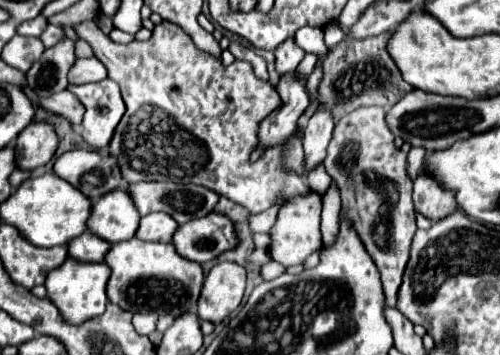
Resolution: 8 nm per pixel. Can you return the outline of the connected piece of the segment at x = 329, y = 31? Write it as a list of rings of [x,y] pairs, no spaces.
[[[336,20],[329,22],[323,29],[324,31],[324,42],[328,48],[334,48],[336,44],[343,40],[345,33],[342,27]]]

